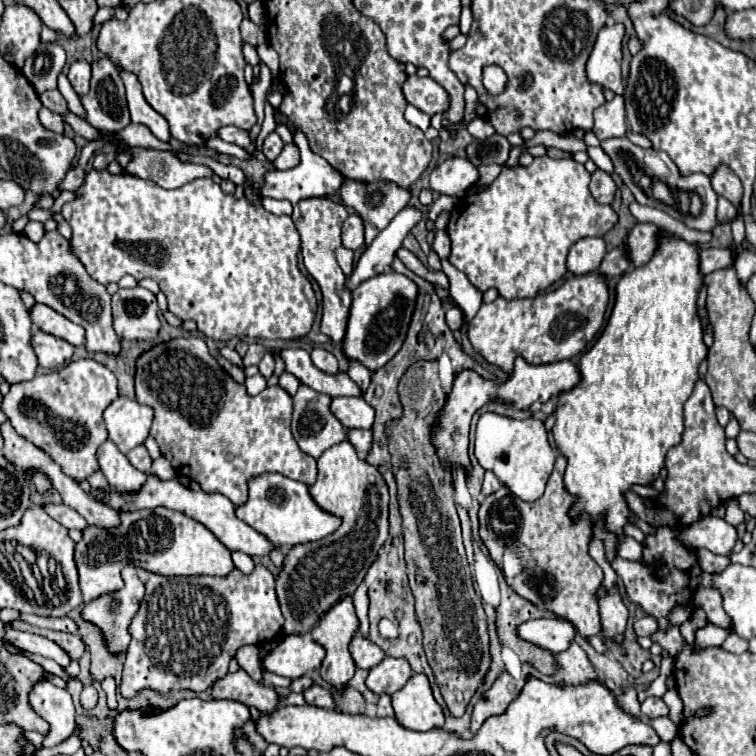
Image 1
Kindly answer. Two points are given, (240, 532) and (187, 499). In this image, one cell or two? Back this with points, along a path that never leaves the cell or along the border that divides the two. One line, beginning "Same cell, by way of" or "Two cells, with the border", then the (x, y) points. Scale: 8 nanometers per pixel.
Same cell, by way of (219, 515)

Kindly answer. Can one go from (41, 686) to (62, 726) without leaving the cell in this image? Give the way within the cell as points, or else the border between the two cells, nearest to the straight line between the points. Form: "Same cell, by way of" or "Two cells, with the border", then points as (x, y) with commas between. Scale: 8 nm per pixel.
Same cell, by way of (52, 711)

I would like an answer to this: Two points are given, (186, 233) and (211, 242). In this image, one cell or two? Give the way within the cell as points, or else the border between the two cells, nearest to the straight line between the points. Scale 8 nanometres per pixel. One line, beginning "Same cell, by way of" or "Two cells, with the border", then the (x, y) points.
Same cell, by way of (198, 238)

